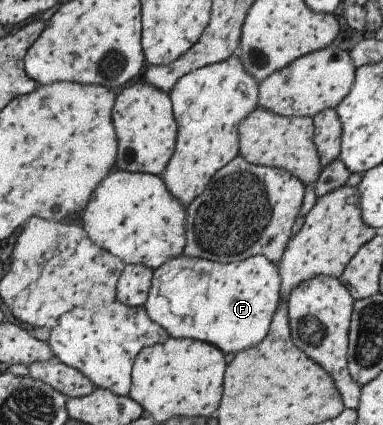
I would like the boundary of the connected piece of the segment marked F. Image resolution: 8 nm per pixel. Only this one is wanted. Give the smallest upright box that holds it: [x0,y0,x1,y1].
[144,254,280,354]

